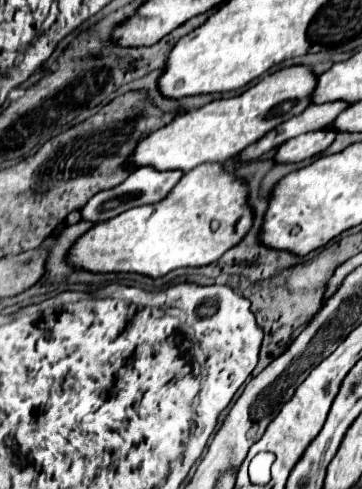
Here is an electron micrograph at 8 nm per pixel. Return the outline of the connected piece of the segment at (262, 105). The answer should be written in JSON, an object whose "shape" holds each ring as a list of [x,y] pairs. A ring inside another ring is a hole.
{"shape":[[[300,64],[280,68],[238,96],[214,100],[198,110],[190,110],[174,118],[174,122],[142,140],[132,154],[132,160],[138,166],[154,166],[158,170],[178,168],[184,172],[204,162],[226,162],[262,138],[266,132],[274,130],[274,126],[280,126],[282,122],[310,108],[310,90],[314,90],[314,82],[318,82],[318,76],[310,66]]]}

